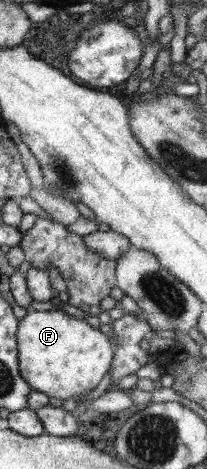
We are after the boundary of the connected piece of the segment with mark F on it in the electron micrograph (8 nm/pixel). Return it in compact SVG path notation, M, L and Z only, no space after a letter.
M61 309L53 311L35 311L30 310L21 321L19 321L19 362L21 363L22 377L26 379L30 389L41 391L48 397L55 399L69 399L84 395L87 391L95 389L105 373L111 369L113 361L113 343L97 329L85 323L85 319L73 319Z

